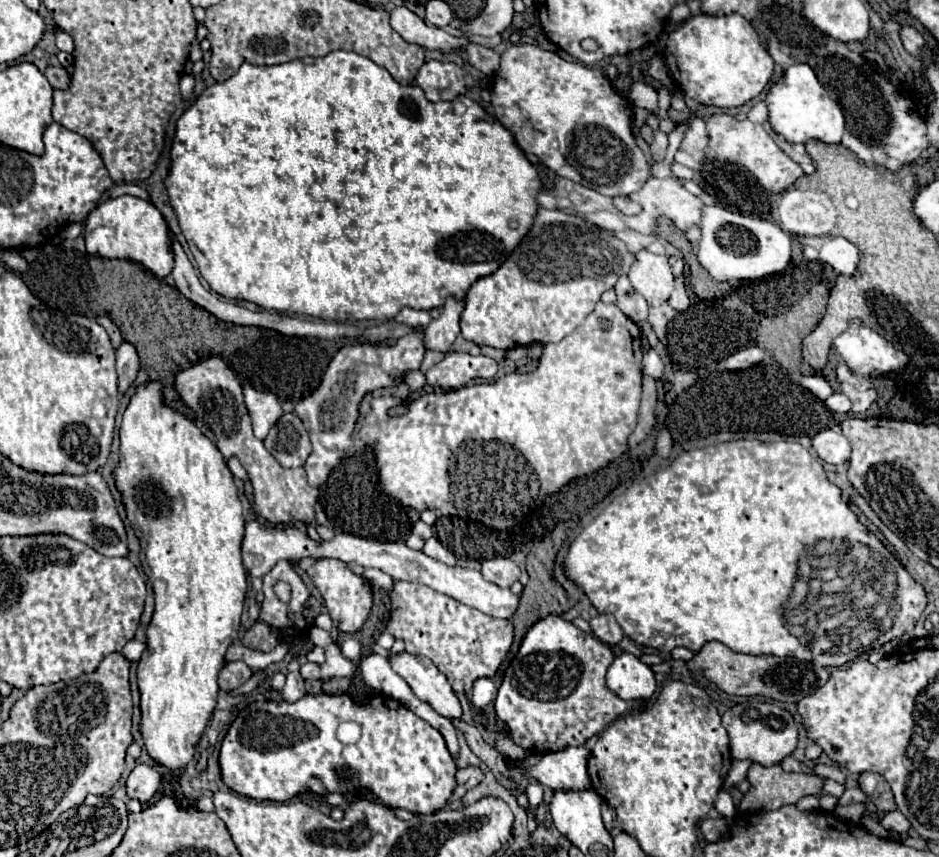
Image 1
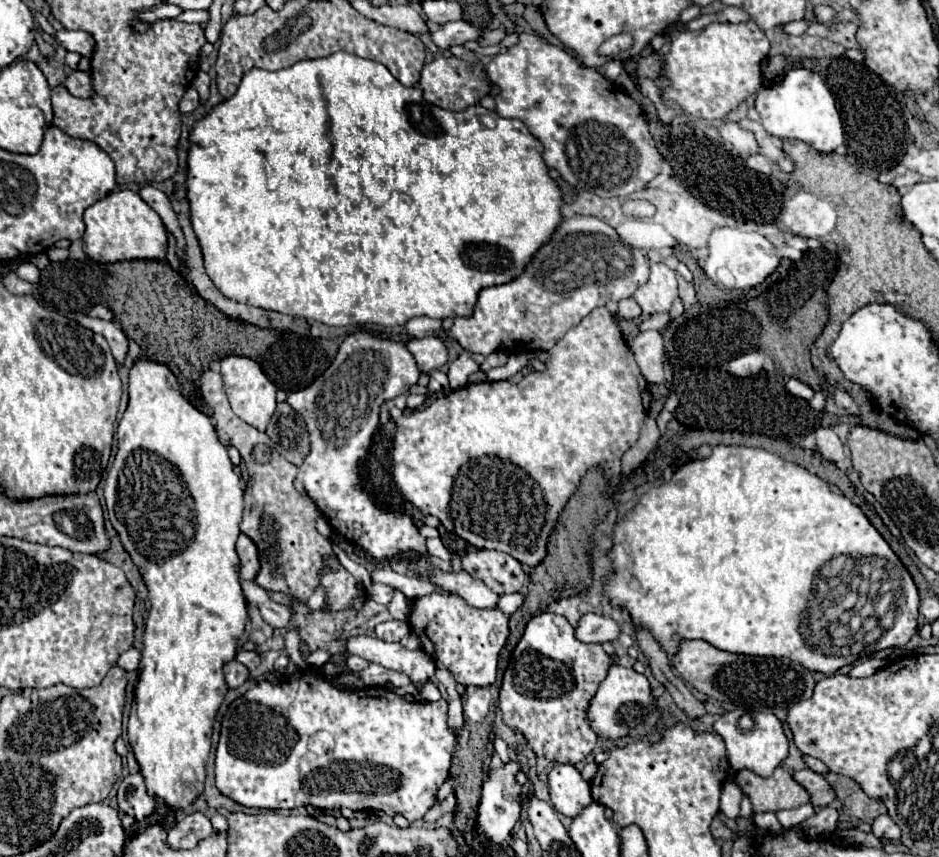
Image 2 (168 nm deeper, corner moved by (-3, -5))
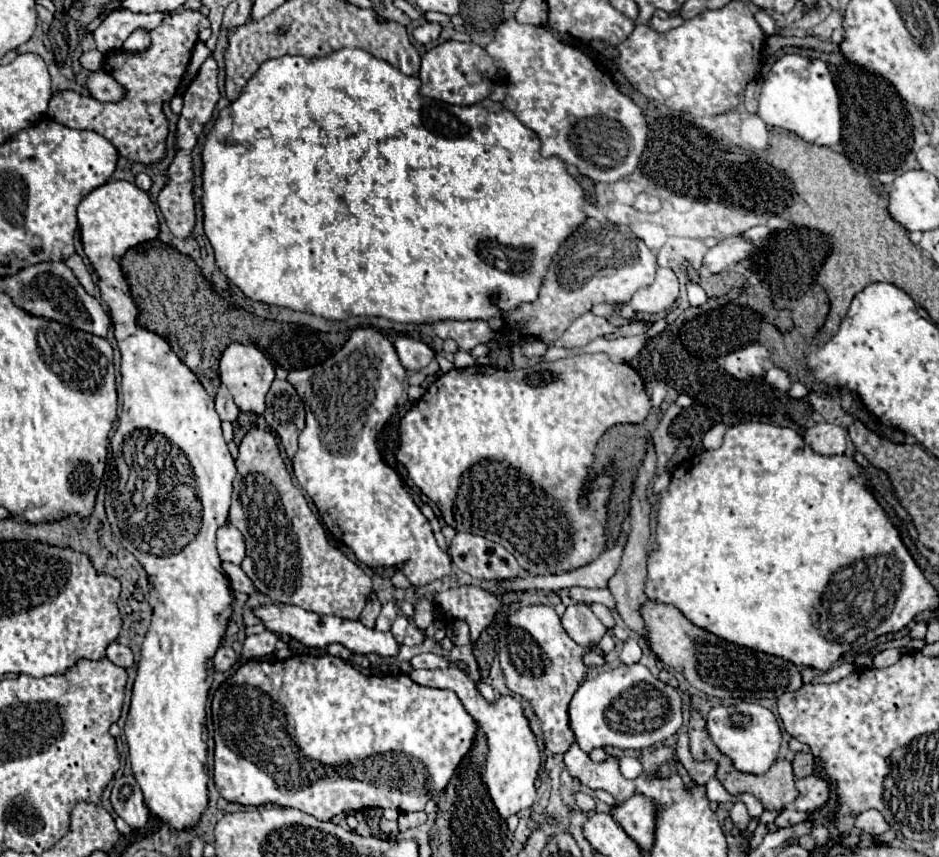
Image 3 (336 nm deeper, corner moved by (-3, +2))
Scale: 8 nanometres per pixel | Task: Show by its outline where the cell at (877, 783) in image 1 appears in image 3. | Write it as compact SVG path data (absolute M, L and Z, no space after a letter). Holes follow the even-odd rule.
M795 753L791 765L793 765L795 777L807 777L807 775L815 773L815 763L813 763L811 753Z

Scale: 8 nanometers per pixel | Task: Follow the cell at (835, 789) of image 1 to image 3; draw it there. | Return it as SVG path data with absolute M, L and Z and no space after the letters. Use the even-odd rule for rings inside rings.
M809 775L805 779L797 779L795 785L799 791L799 797L793 801L793 807L797 811L815 811L831 795L829 781L819 777L819 775Z

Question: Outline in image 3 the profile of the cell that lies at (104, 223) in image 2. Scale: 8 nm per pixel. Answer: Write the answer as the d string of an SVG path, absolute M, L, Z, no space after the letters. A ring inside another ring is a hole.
M107 181L105 185L97 187L95 191L91 191L77 207L77 221L79 221L79 231L81 231L81 243L83 243L83 251L91 263L91 267L95 269L99 281L99 291L101 291L101 299L107 303L109 307L109 315L111 315L111 325L113 325L113 333L117 339L117 347L121 351L121 391L123 391L123 409L119 415L119 427L117 427L117 437L121 439L113 439L113 461L109 461L107 465L107 479L105 479L105 487L107 487L107 495L105 495L105 509L107 509L107 517L111 523L111 529L115 533L115 537L121 541L121 545L133 553L139 563L145 567L147 575L149 575L149 585L151 585L151 607L153 607L153 621L151 627L145 635L143 647L141 647L141 659L137 663L137 679L133 685L133 697L131 697L131 707L129 707L129 717L125 723L125 735L127 735L127 743L129 743L129 761L131 761L131 771L143 791L143 801L145 807L149 809L151 815L159 817L163 823L169 825L171 831L183 831L183 829L193 829L199 825L201 815L207 809L209 797L207 797L207 769L205 769L205 761L207 761L207 731L205 731L205 705L207 705L207 695L209 695L209 687L213 681L213 655L217 651L217 647L221 645L221 639L225 635L229 617L233 613L231 603L233 603L233 595L229 589L229 581L227 575L221 569L221 559L217 555L215 549L215 533L221 525L227 523L227 515L229 515L229 503L231 503L231 493L233 493L233 477L237 475L233 457L227 449L227 443L221 435L221 421L219 415L215 413L213 407L213 399L209 397L209 393L205 391L205 387L201 385L201 381L197 379L197 375L173 353L173 349L169 347L169 343L159 337L157 333L151 333L143 327L137 325L137 305L133 301L131 289L127 284L119 267L121 257L125 255L125 251L133 246L149 241L149 239L157 239L159 235L159 221L157 221L157 213L155 207L151 203L151 199L147 197L147 193L143 189L139 189L137 185L129 183L129 181ZM131 437L143 437L143 439L131 439ZM177 449L181 449L185 455L177 455ZM189 465L189 469L187 469Z

